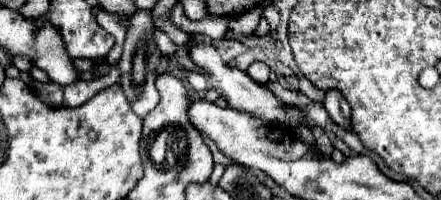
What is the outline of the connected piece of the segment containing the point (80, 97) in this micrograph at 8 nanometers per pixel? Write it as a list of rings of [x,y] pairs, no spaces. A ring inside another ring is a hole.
[[[112,66],[110,72],[102,78],[96,78],[96,80],[90,80],[90,82],[76,80],[76,82],[64,86],[64,104],[66,106],[82,106],[92,96],[96,96],[100,90],[116,84],[118,80],[120,80],[120,70],[116,66]]]

